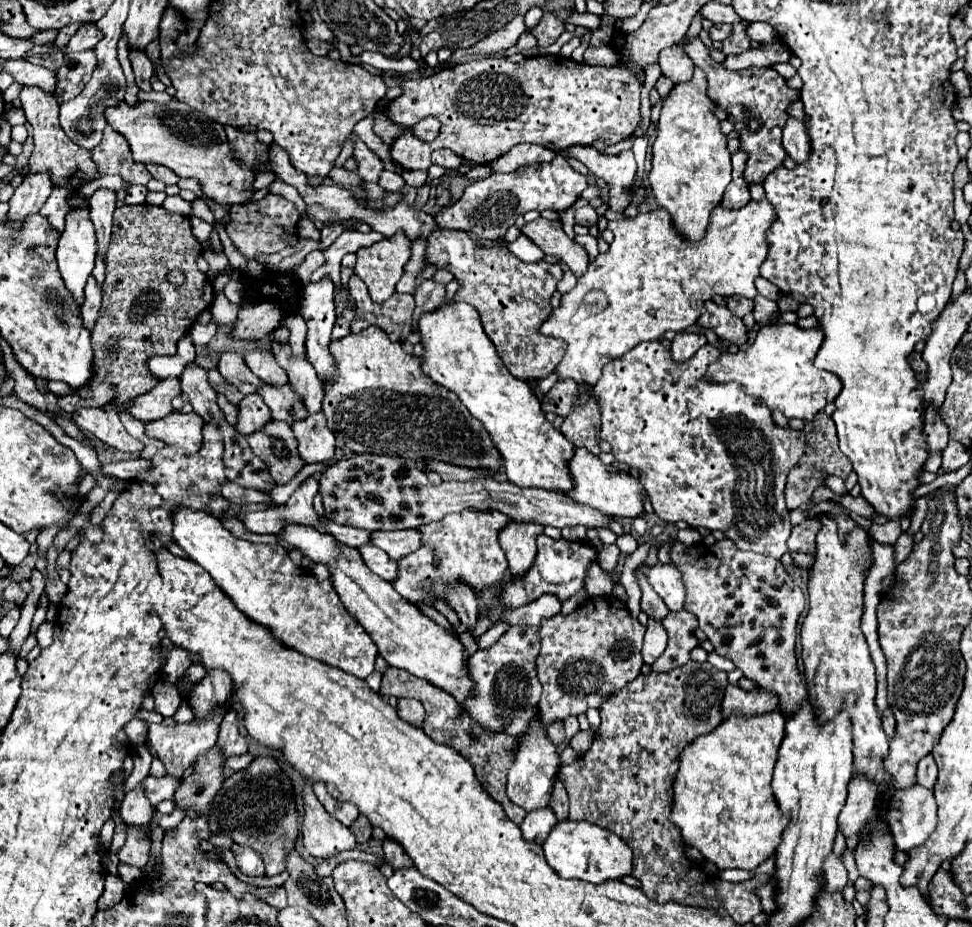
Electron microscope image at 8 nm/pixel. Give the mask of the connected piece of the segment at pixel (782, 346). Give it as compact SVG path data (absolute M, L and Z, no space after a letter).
M765 325L759 329L755 341L751 345L747 345L747 349L739 349L737 353L723 353L715 363L709 365L709 371L705 375L705 379L715 381L715 383L727 383L727 381L737 381L745 387L745 393L761 397L769 409L779 409L783 411L783 415L787 419L797 417L803 421L811 421L827 403L833 403L837 399L837 395L841 393L841 379L837 379L837 375L829 373L829 371L821 371L815 367L813 359L821 347L823 341L823 333L821 329L801 329L799 325Z

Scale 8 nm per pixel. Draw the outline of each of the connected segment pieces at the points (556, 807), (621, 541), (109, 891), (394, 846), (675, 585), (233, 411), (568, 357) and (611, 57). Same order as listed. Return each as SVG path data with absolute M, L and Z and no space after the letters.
M555 781L555 787L553 787L553 795L551 795L549 807L555 811L555 815L557 815L559 821L565 821L565 819L567 819L567 815L569 815L567 791L565 791L565 787L563 787L559 781Z
M621 535L619 539L617 539L617 547L619 547L619 551L621 553L625 553L625 555L631 555L635 549L637 549L637 541L633 539L633 535Z
M109 875L105 881L105 891L99 899L99 909L109 909L117 905L123 899L125 891L127 891L127 885L117 875Z
M385 839L383 841L383 851L385 851L385 861L393 867L393 869L403 869L403 867L413 867L411 857L405 853L405 849L393 841L393 839Z
M657 563L653 567L639 565L637 571L643 571L647 575L649 583L657 591L657 595L665 601L669 611L681 611L683 609L685 587L681 587L681 573L677 571L677 567L673 567L673 563L667 563L667 565Z
M223 393L217 395L217 403L219 403L219 407L221 407L223 415L225 415L225 421L227 421L231 427L235 427L235 425L237 425L237 407L231 405Z
M751 199L741 209L725 209L717 205L711 211L709 229L701 241L685 241L673 227L671 215L665 209L655 209L649 213L639 213L635 219L617 219L609 221L607 229L613 231L615 239L607 253L593 259L587 267L587 273L577 281L577 285L561 297L561 305L553 309L551 319L541 327L543 335L559 337L567 343L567 351L563 361L557 365L555 373L559 379L573 379L577 383L585 381L595 385L601 377L603 367L621 357L625 351L633 349L641 341L659 341L665 331L683 331L689 325L695 325L701 307L705 301L713 299L713 295L743 295L755 297L755 279L759 277L759 267L769 253L767 231L777 219L773 205L767 199Z
M611 45L589 47L583 53L583 63L587 63L587 65L615 65L617 61L619 61L619 53Z

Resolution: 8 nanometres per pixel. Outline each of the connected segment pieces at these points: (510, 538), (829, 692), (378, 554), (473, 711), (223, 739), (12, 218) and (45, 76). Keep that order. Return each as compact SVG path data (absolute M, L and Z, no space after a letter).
M509 521L499 531L499 545L507 555L509 569L513 575L521 577L537 554L537 535L543 533L543 527L537 523L517 523Z
M825 515L821 519L821 529L817 533L817 551L813 567L809 569L809 613L801 625L801 645L803 645L803 663L805 663L805 677L809 681L809 699L819 715L821 721L831 719L835 713L841 711L843 699L847 693L855 693L857 701L853 707L849 707L851 721L853 721L853 743L855 743L855 775L869 775L875 783L879 783L879 789L885 789L889 783L889 775L885 775L885 769L881 765L881 759L885 757L885 751L889 749L889 737L881 731L881 719L877 715L875 707L875 665L869 655L869 645L865 641L865 635L861 631L861 615L863 615L863 583L867 577L867 571L873 565L873 547L869 533L857 525L853 531L845 535L845 543L839 539L837 523L833 519L827 519Z
M367 543L363 547L359 547L359 553L365 561L365 565L379 575L381 579L393 583L393 579L397 579L397 561L393 561L383 549L375 547L373 543Z
M511 625L501 639L487 651L477 651L469 657L469 671L477 683L475 697L469 699L469 715L473 721L483 723L485 729L505 731L513 737L529 727L529 721L537 713L537 703L541 697L541 683L535 673L535 659L541 649L539 627Z
M229 709L229 713L225 715L225 719L221 721L221 731L219 731L219 741L217 741L217 745L223 749L223 753L225 753L227 757L247 753L247 749L249 749L247 739L239 733L237 713L235 713L233 709Z
M49 173L25 175L23 183L15 189L13 197L9 199L9 205L11 205L7 213L9 227L17 227L17 223L25 219L25 215L37 213L47 201L47 197L51 195L51 189L53 189L53 183Z
M13 59L13 61L1 61L3 69L13 75L13 79L23 85L23 87L41 87L43 91L55 93L55 73L41 67L33 65L23 59Z

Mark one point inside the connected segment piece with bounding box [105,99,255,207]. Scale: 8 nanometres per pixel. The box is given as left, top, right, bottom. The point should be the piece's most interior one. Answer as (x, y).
(172, 134)

